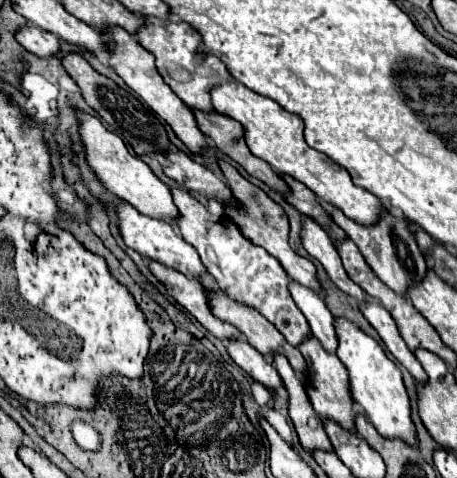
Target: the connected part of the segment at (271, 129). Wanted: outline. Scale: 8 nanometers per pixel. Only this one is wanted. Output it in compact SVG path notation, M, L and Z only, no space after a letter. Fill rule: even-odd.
M228 81L228 83L214 87L210 91L210 97L212 97L214 111L228 115L228 117L236 119L238 123L242 123L244 137L246 137L250 151L256 157L264 159L274 171L298 179L310 191L314 191L320 199L324 199L330 205L340 207L344 211L344 215L354 219L356 223L360 223L360 225L376 223L376 219L380 217L380 207L382 207L380 199L374 197L372 193L364 191L362 187L356 187L352 183L348 171L344 171L344 167L336 165L324 153L318 153L316 149L310 149L304 143L304 133L302 133L304 123L298 115L292 115L292 113L280 109L280 105L276 101L272 101L264 95L256 95L254 91L250 91L248 87L244 87L238 81Z

